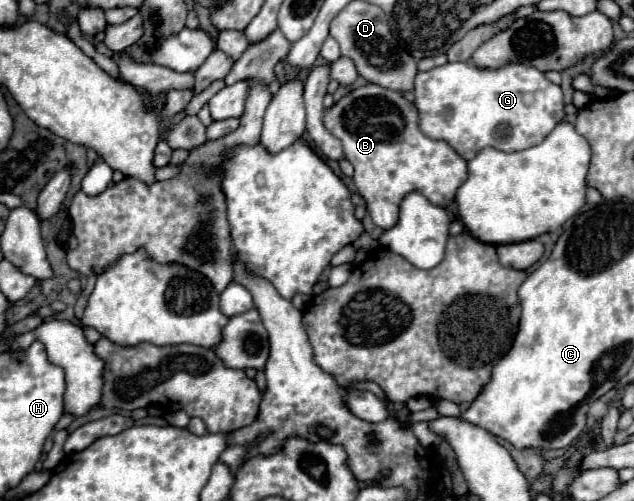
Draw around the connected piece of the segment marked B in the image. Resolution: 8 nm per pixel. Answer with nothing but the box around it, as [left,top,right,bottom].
[323,84,467,228]

